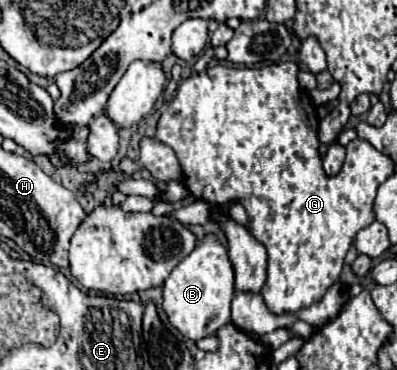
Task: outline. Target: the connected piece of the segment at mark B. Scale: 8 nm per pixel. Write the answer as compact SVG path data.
M206 235L204 241L168 275L162 285L162 309L168 321L188 339L198 341L210 337L230 321L230 303L234 297L234 269L228 259L226 247L214 237Z

